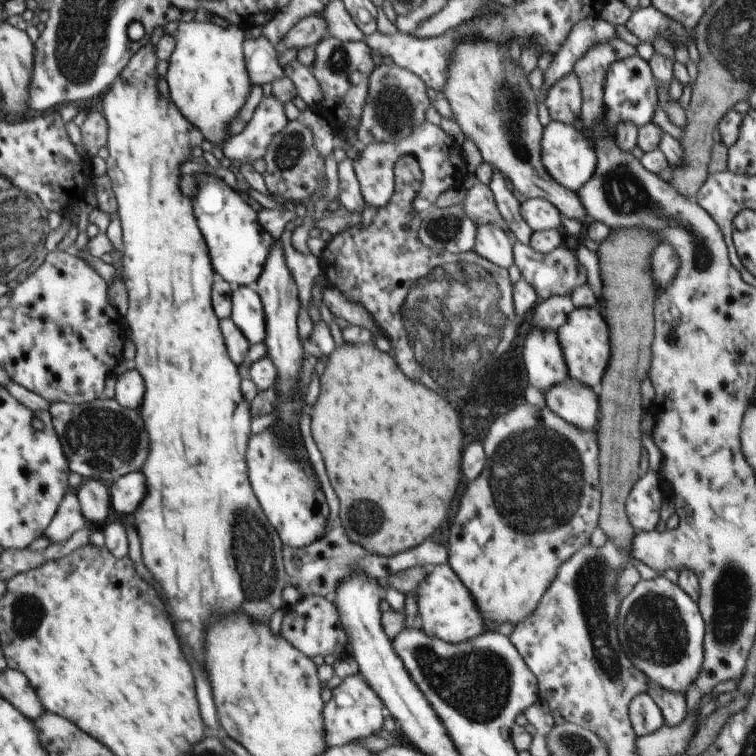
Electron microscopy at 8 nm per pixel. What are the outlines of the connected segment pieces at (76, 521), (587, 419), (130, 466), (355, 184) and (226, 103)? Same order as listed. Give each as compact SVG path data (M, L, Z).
M76 492L64 496L60 510L50 523L46 531L46 538L50 543L66 542L78 529L88 527L90 524L81 511L81 503Z
M568 376L545 390L546 405L566 422L584 430L597 430L599 396L596 390Z
M96 399L92 403L51 403L48 412L52 415L54 428L61 439L62 450L68 458L71 472L78 472L84 480L94 479L110 486L117 478L142 470L148 454L148 434L144 428L142 416L138 418L138 410L124 408L116 399Z
M346 158L338 163L338 205L345 212L362 213L365 204L364 197L353 167L353 158Z
M204 20L182 23L177 27L174 33L176 46L168 60L166 76L169 98L186 112L186 120L194 120L194 126L206 140L223 148L231 137L230 123L237 119L253 87L243 53L244 28L240 25L222 28Z

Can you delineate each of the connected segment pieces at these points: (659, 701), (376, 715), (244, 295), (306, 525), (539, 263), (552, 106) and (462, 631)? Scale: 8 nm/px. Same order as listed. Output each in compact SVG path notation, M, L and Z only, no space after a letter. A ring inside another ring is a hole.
M650 680L647 693L662 711L666 726L673 727L684 720L688 710L684 694L671 693L661 689L657 684L650 682Z
M360 675L346 677L342 684L333 688L332 697L323 706L323 724L328 746L339 747L376 735L384 727L385 710L382 699L369 684L361 680Z
M254 287L234 288L231 317L250 344L265 342L266 317Z
M270 427L251 435L247 442L248 474L256 498L283 544L302 548L324 535L330 509L303 441L293 446L294 454L282 442Z
M514 239L513 257L513 264L518 266L522 278L534 287L542 302L552 295L570 295L577 286L587 282L586 271L577 259L575 251L569 250L565 245L545 255L536 252L529 244L525 245Z
M571 70L546 92L544 102L552 121L574 124L579 120L583 96L579 78Z
M449 564L428 568L418 588L412 592L417 592L417 614L422 620L421 629L428 636L447 643L461 643L485 632L484 621L473 596Z

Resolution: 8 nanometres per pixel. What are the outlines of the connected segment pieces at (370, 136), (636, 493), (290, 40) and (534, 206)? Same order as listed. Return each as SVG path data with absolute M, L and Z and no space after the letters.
M380 64L369 76L367 95L363 111L359 118L356 136L358 144L366 146L372 143L399 141L426 122L426 110L431 100L426 95L427 84L413 72L394 64Z
M648 471L632 487L627 498L626 510L636 532L655 530L660 522L660 506L665 495L662 476Z
M322 15L304 17L281 38L280 45L286 49L297 48L298 51L304 47L315 47L326 32L327 24Z
M534 197L521 204L523 219L533 231L562 229L560 211L546 199Z

